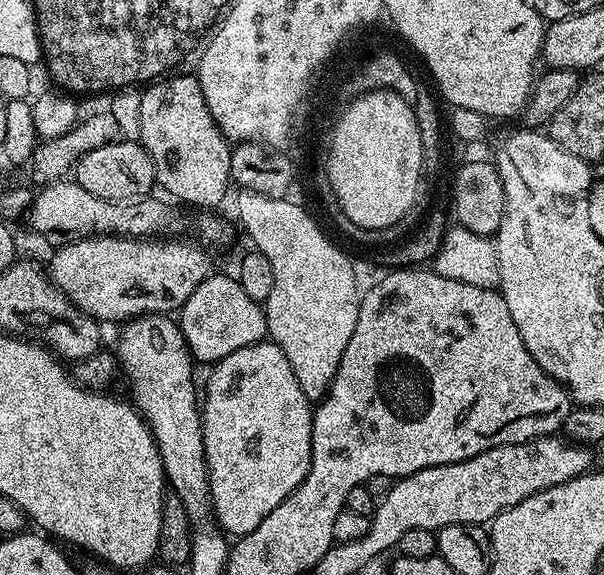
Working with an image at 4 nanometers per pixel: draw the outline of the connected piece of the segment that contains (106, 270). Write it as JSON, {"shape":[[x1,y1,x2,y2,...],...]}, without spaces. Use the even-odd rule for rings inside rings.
{"shape":[[95,235,67,240,50,257,48,272,51,281,61,293,65,293,76,308,87,313,99,323,118,321,125,323,135,317,147,317,149,313,163,315,181,310,182,304,200,287,200,283,212,274,210,257,201,244,174,239,135,239,121,235]]}

